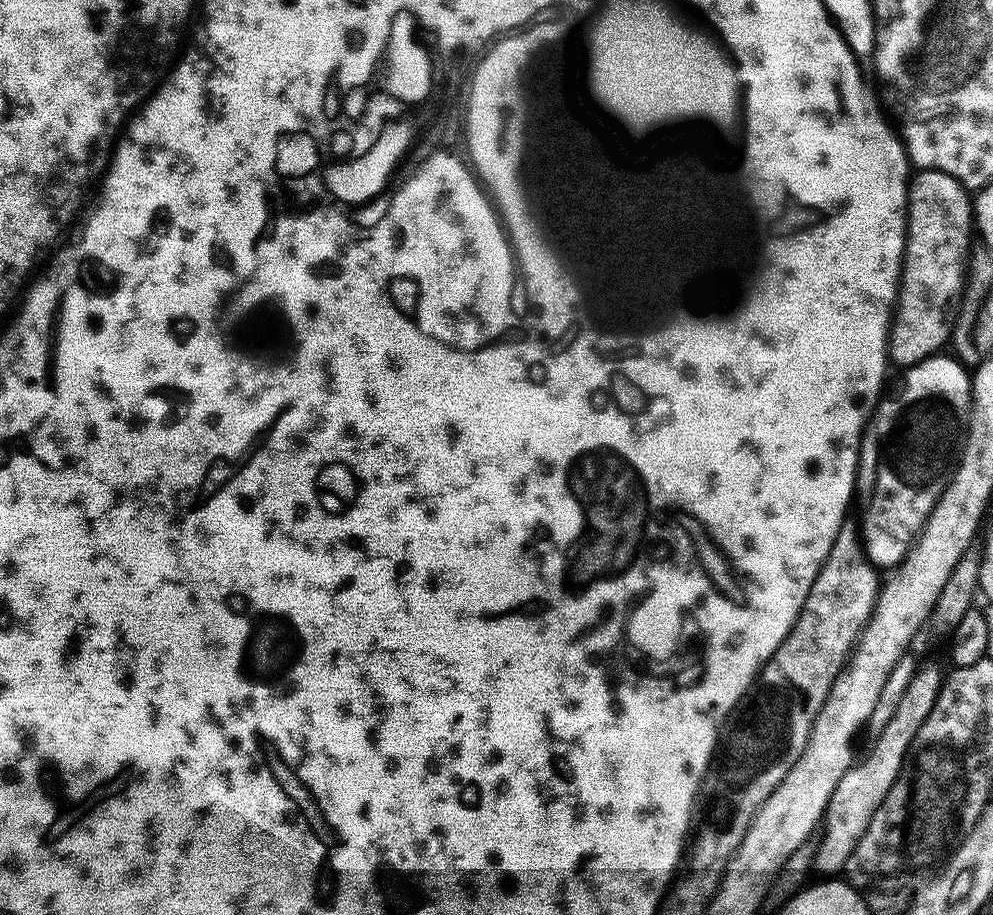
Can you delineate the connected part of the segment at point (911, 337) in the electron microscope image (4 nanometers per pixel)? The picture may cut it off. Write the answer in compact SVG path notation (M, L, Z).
M933 168L920 170L908 185L908 211L904 234L904 263L892 322L888 329L888 359L900 370L937 355L949 343L952 321L964 287L970 251L968 235L974 232L974 204L969 189L950 174Z

